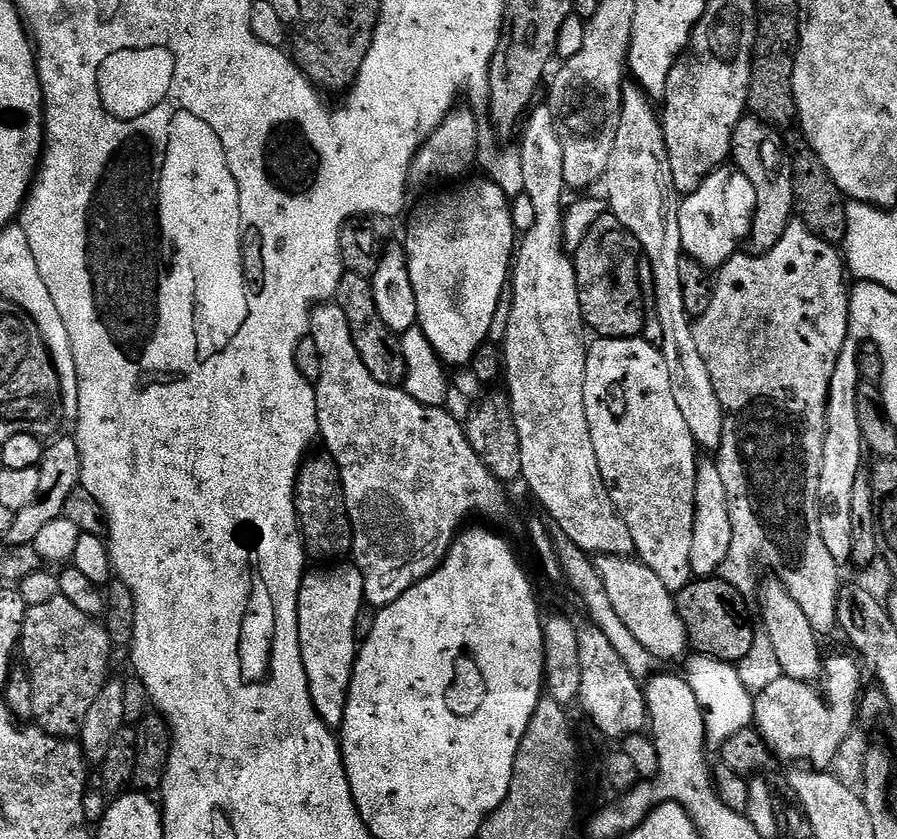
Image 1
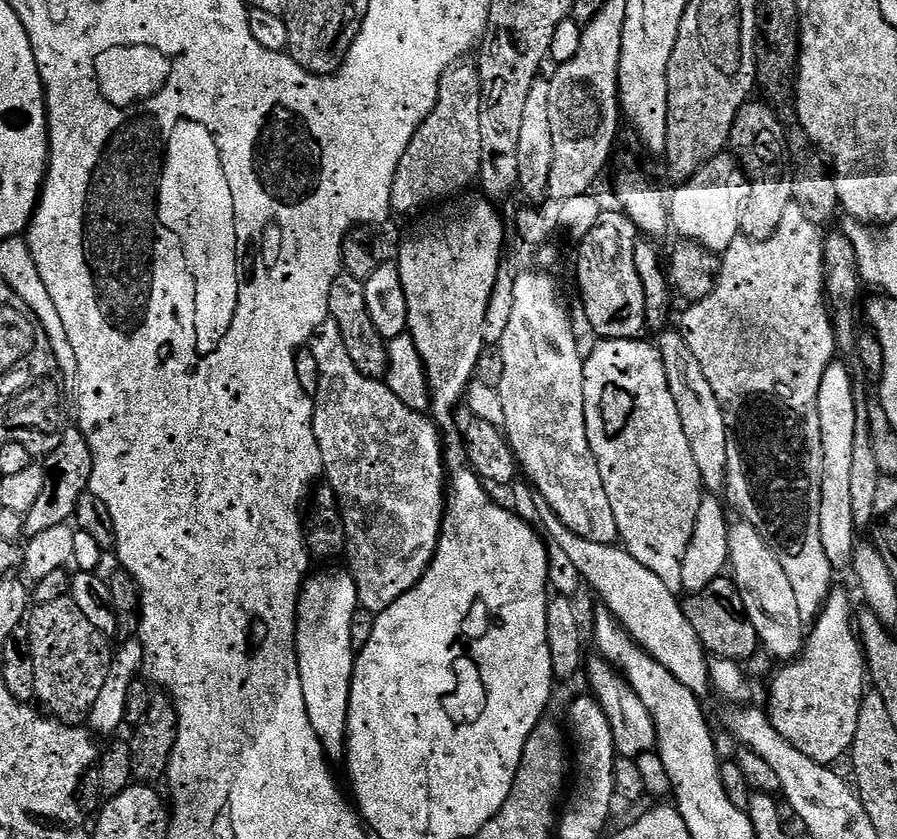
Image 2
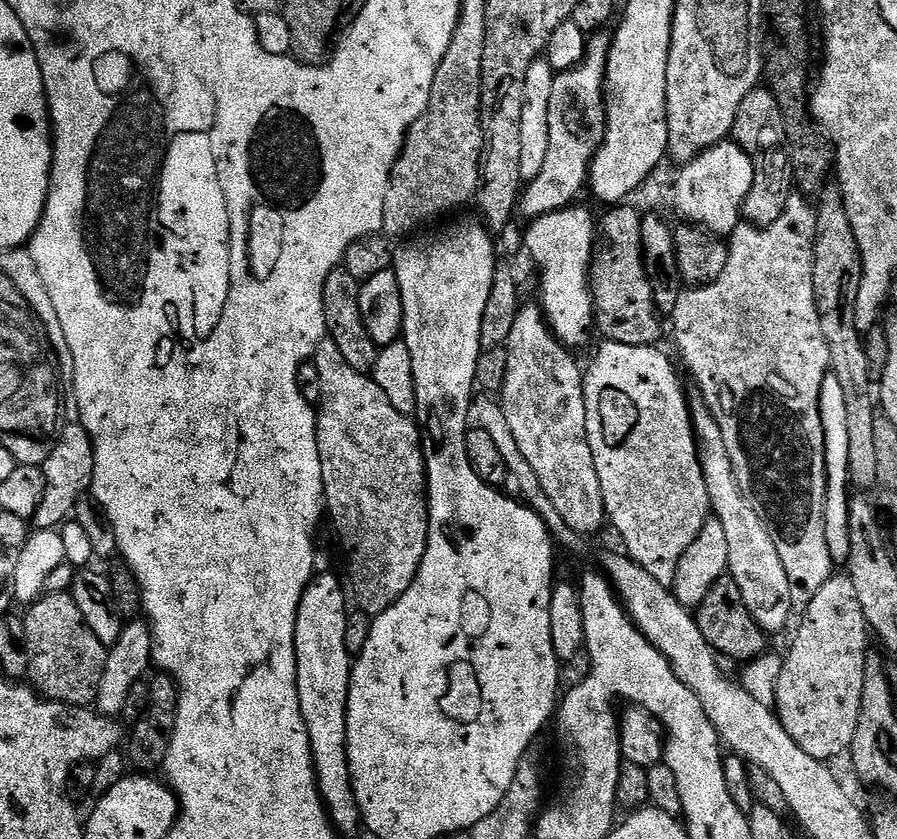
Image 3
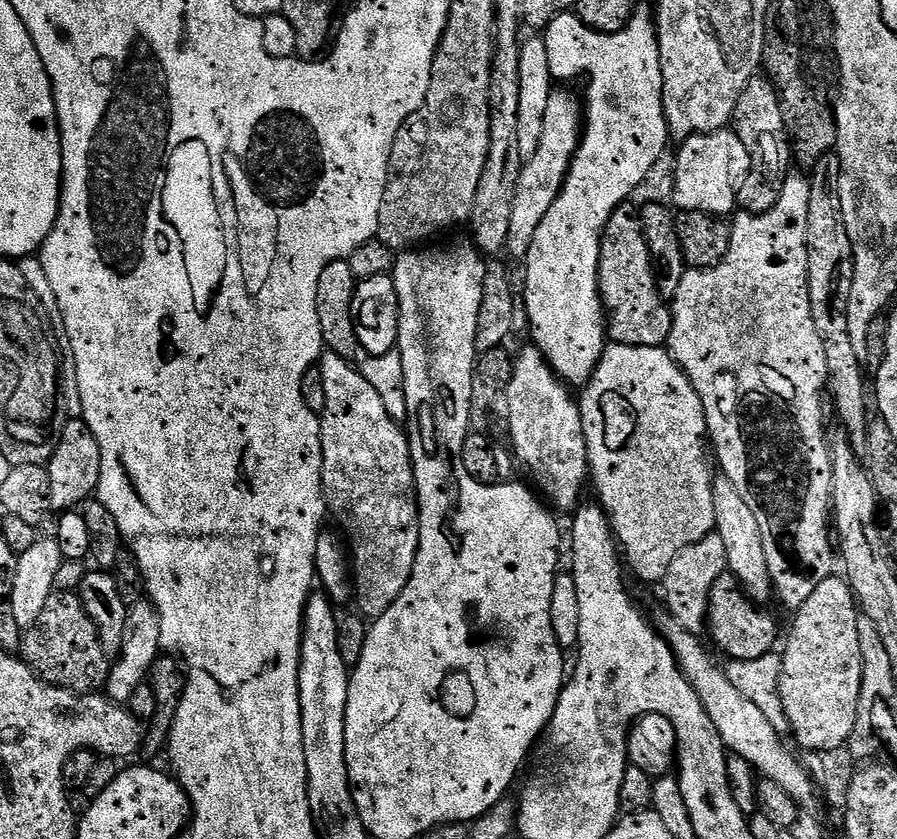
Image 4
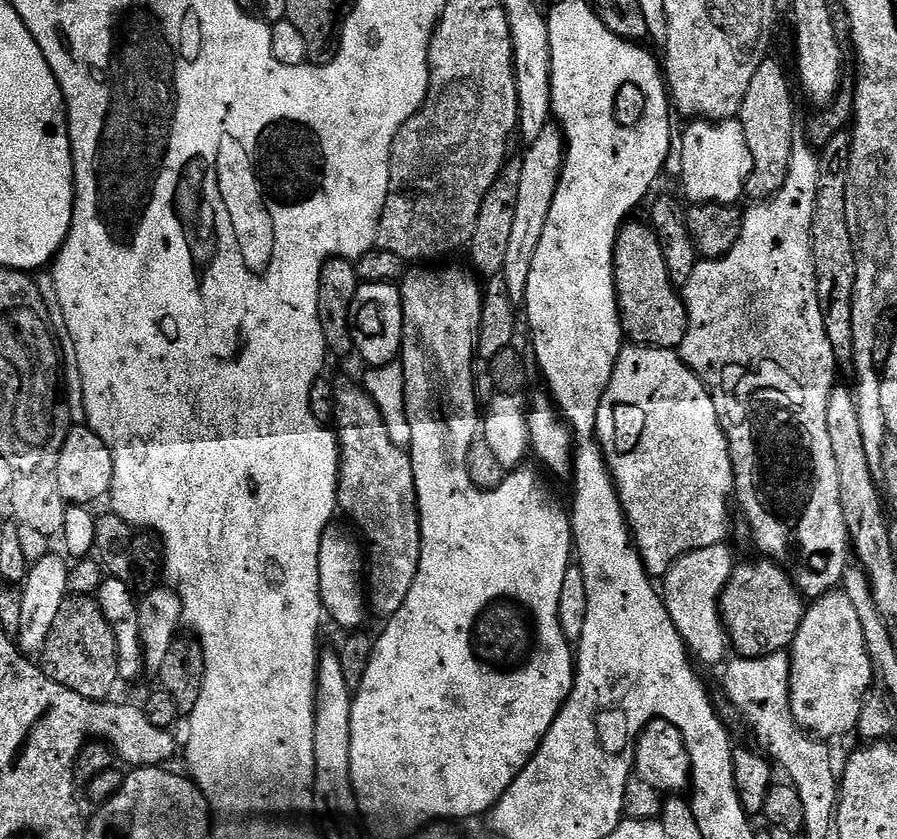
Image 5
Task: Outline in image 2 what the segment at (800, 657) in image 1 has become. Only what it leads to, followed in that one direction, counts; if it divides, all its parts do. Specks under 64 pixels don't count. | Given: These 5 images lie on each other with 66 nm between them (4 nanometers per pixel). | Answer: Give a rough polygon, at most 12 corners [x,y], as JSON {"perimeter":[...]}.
{"perimeter":[[749,520],[728,526],[731,579],[763,651],[791,662],[806,618]]}

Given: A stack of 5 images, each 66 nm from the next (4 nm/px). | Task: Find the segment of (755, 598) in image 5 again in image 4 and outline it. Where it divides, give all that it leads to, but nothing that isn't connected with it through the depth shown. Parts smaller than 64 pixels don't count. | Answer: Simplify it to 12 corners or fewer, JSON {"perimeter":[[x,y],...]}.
{"perimeter":[[725,570],[708,595],[707,635],[732,660],[781,639],[775,618]]}

